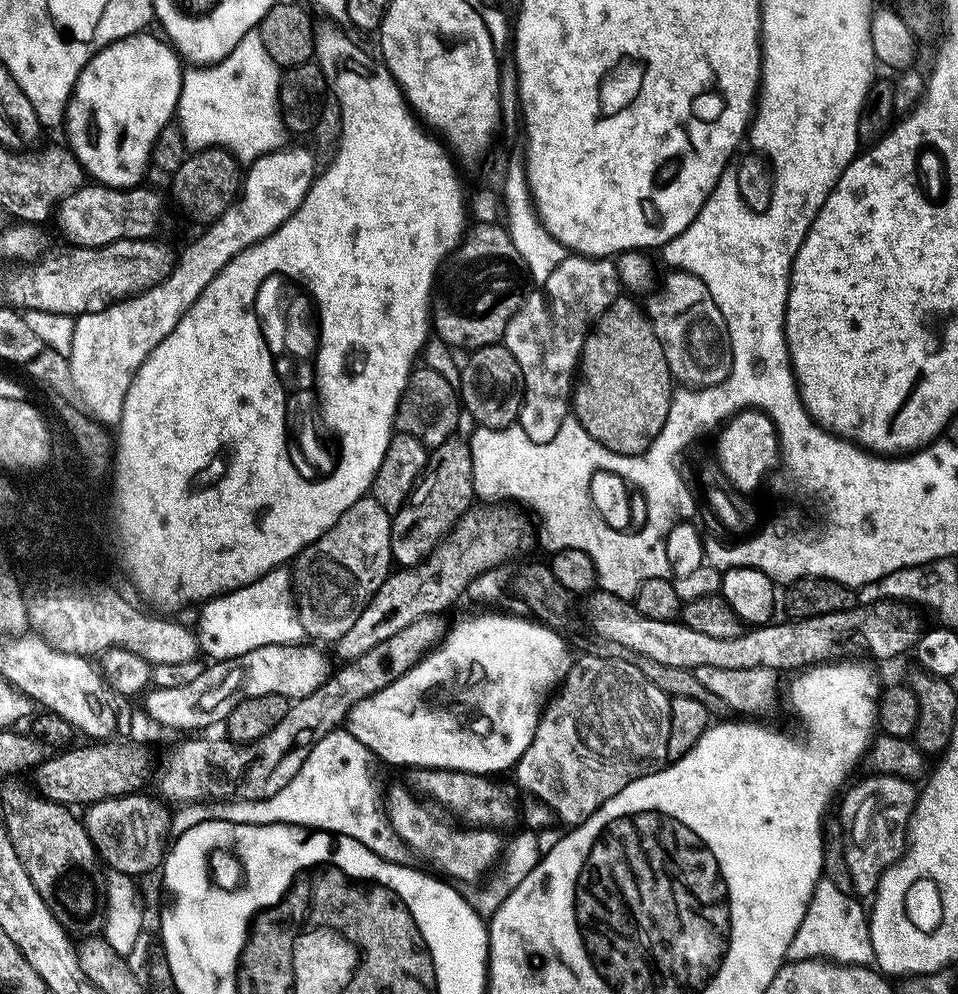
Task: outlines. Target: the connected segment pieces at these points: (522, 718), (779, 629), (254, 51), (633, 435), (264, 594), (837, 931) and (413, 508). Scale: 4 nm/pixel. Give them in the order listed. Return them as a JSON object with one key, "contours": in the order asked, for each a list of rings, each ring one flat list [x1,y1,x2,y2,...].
{"contours":[[[484,612,481,616,468,616,465,620,458,621,445,636,443,633,439,643,425,652,419,662,408,669,408,672,399,676,390,686,378,690,378,694,353,706,346,721,347,731,351,732,354,738,358,738,358,742,362,742,362,746,366,746,375,759,377,756,388,764,405,764,408,770,451,770,471,772,474,776,488,776,496,774,492,772,504,772,507,768,517,767,520,764,520,756,530,746,536,733,542,702,549,699,553,690,559,689,574,663,573,649,560,633,547,628,540,623,539,619,524,616,503,616,500,612]],[[596,590,587,600,586,619,589,629,595,635,610,642,618,642,618,646,626,646,626,650,643,654,644,657,650,658,650,662,659,662,661,666,678,666,693,670,698,666,722,666,726,670,770,668,773,673,780,674,783,668,800,670,821,658,831,657,828,655,835,648,848,648,852,643,865,648,872,656,888,660,891,656,898,656,906,651,911,644,913,647,921,631,919,618,911,612,911,607,902,602,860,604,838,614,822,614,818,618,805,620,788,618,785,619,785,624,769,622,752,626,734,638,710,638,710,634,690,630,690,626,686,626,679,619,646,618,646,614,636,609,635,603,629,602,623,596]],[[250,31,242,37,225,60,217,60,215,64,207,66,196,66,191,70,193,72,183,73,180,81,180,103,176,105,180,132,184,135,184,144,188,150,219,146,228,149,241,165,248,166,267,152,285,147,286,129,280,120,282,70,272,61,270,54,266,54,266,46,262,46,259,31]],[[616,299,589,327,580,355,578,379,574,384,570,408,590,438,606,446,606,450,617,452,619,456,638,456,651,446,654,438,658,438,670,414,674,377,666,362,662,342,658,342,658,334,654,334,654,326,648,320,648,313,639,303,624,299]],[[283,567,260,576,252,584,231,589,205,603,200,612,198,648,213,661,235,660,264,646,299,645,305,639,300,616,296,612,294,581]],[[821,878,814,886,806,914,788,947,787,959,822,960,847,966,868,966,873,963,870,916,855,900,852,892,843,892,834,882]],[[460,439,447,440,429,451,428,467,425,468,424,475,412,489,408,501,392,516,392,537,390,538,392,558,401,569,414,569,425,563,436,552,441,541,456,527,456,523,462,519,469,508,473,507,476,491,472,481,472,450,467,439]]]}

